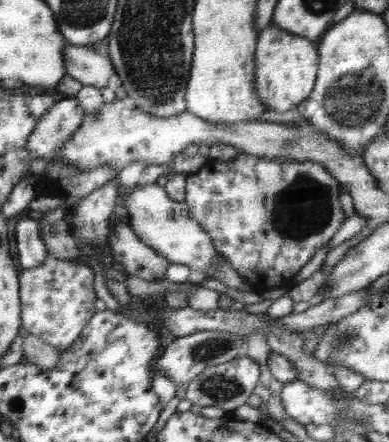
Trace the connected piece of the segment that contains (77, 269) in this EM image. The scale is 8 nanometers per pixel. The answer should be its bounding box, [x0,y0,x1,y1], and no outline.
[19,256,97,351]

